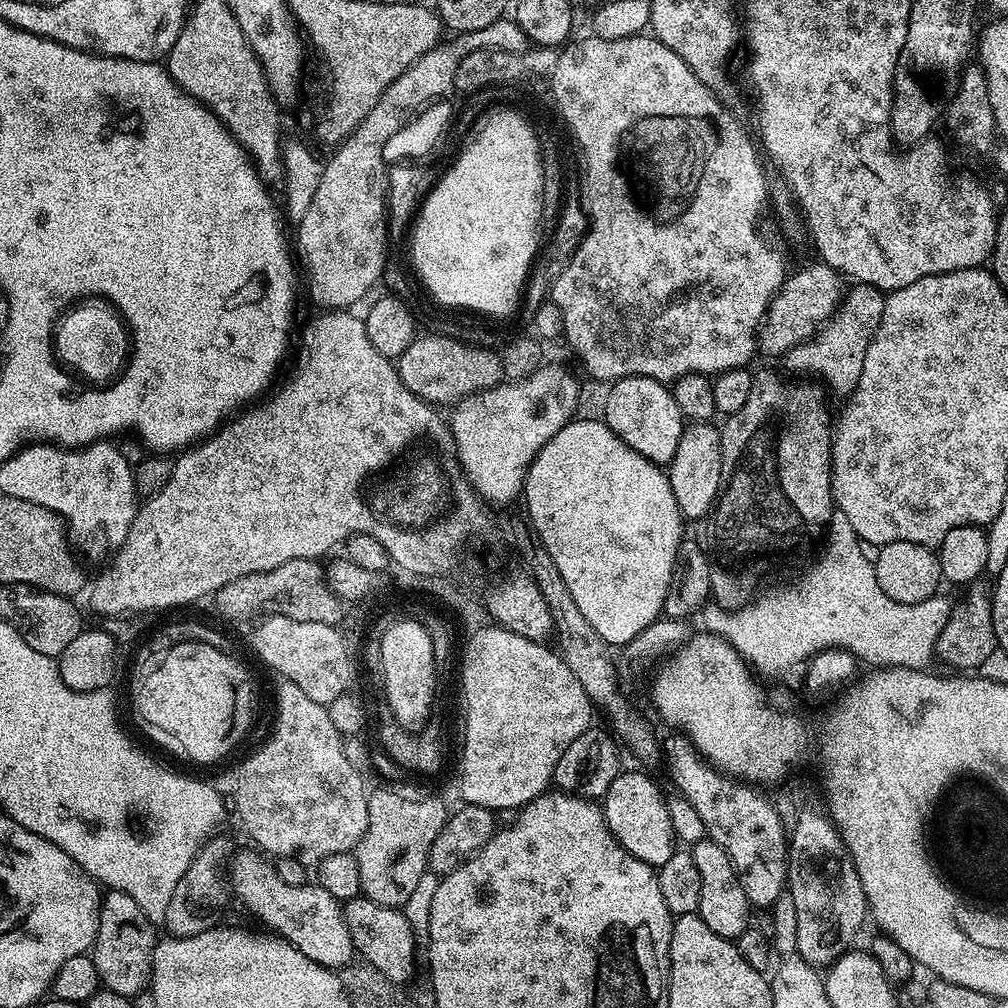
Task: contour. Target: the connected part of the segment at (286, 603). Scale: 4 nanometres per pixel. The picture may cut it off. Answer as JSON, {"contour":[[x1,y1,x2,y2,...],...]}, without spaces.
{"contour":[[319,559,282,562,282,566,269,572,234,578,234,582,215,592,215,600,217,610,228,620,255,621,260,617,285,616,298,622,331,624,342,613,342,601,332,592,325,565]]}

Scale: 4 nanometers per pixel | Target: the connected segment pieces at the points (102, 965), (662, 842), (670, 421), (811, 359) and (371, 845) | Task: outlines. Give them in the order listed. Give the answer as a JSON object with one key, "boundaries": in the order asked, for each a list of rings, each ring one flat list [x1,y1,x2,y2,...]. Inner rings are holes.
{"boundaries":[[[113,892,103,893,100,901,100,925,96,931,96,943,90,949,94,966,100,975,100,983,129,998,136,998,140,991,149,987,152,978,152,959,158,943,158,935,154,929,153,921,130,898,130,894]],[[621,771,619,776,610,782,606,794,602,798,604,817,608,829,614,838,634,858,653,866,665,864,677,851,676,828,672,825,672,812,660,793,660,788,651,780,653,778,647,771,636,772]],[[627,376,611,385,608,397,604,400,602,419,626,446,638,450,650,462,661,466,671,464,674,450,682,438,686,427,686,418,674,402,671,387,665,381,645,376]],[[853,283,852,289,843,293,839,307,820,325,815,336,804,344,794,346,782,358,782,364,796,372,814,372,824,378,829,389,847,394,856,385,862,372,866,350,882,322,885,293,869,284]],[[373,787,368,794,368,825,354,849,358,862,361,893,387,908,403,909,404,903,417,888,418,878,428,871,430,846,434,846,434,838,438,838,449,815,449,809,444,809,443,802,436,796,424,796,421,800,411,800,400,792]]]}

